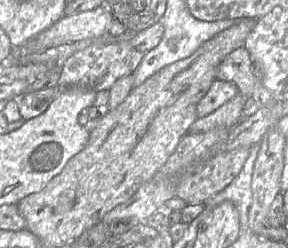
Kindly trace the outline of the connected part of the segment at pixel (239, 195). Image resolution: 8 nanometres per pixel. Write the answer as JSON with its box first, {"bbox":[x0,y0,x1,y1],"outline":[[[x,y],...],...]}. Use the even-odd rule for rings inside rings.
{"bbox":[203,144,259,230],"outline":[[[259,144],[253,145],[242,170],[233,181],[210,200],[203,203],[206,204],[207,208],[211,208],[224,201],[232,202],[238,210],[242,230],[248,229],[249,209],[252,203],[251,179],[258,151]]]}

